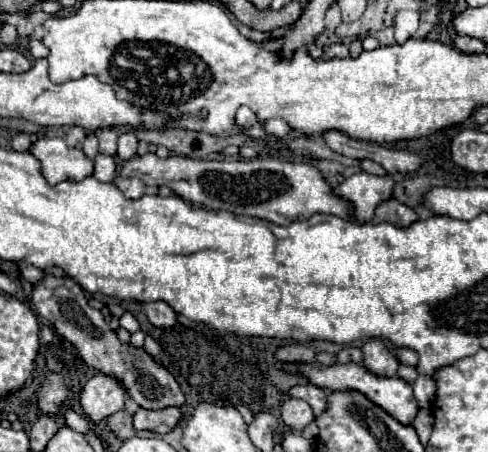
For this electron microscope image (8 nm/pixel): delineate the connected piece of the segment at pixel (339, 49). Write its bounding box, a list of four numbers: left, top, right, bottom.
[324,44,348,60]

